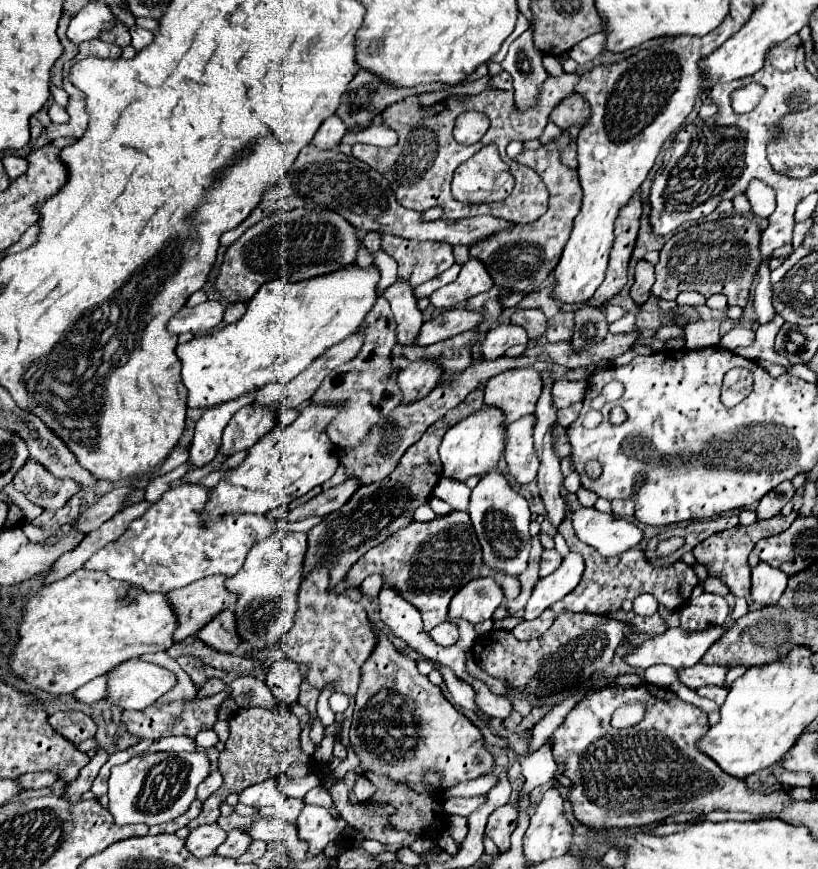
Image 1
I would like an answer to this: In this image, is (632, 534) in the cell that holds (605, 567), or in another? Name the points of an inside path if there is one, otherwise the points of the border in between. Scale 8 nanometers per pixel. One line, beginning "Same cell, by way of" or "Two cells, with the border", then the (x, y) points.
Two cells, with the border (572, 511), (571, 521), (576, 537), (586, 542), (586, 545), (592, 546), (601, 556), (618, 556), (627, 552), (627, 550), (639, 547)

